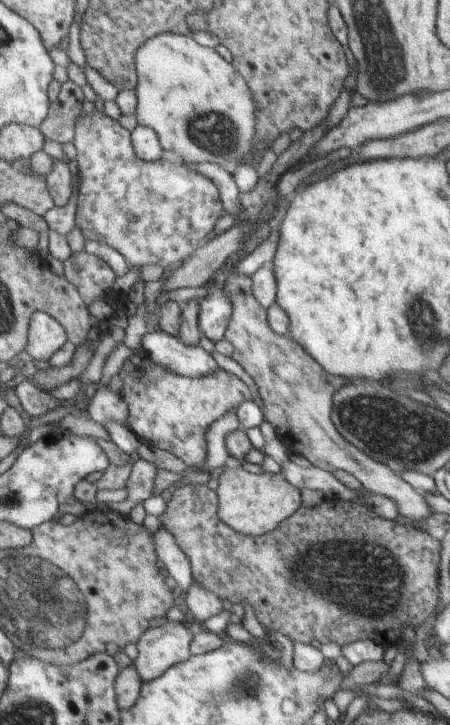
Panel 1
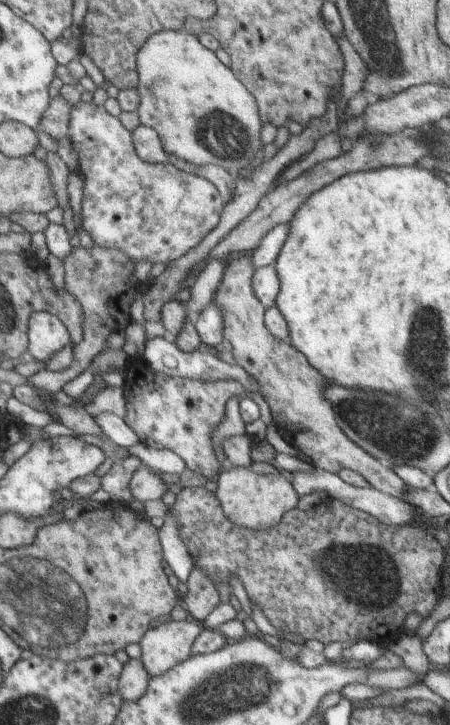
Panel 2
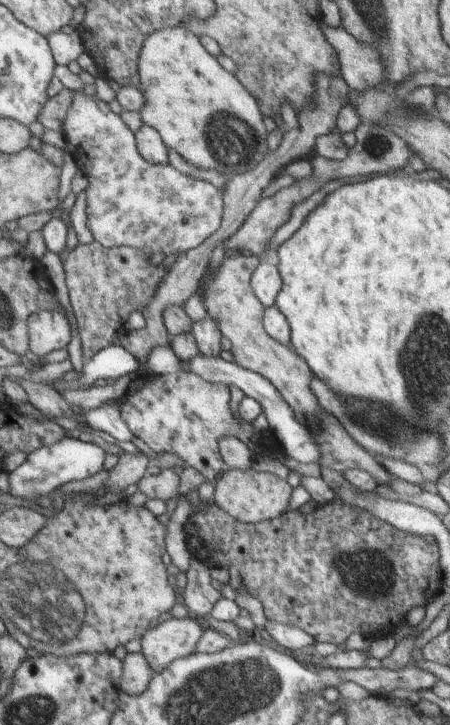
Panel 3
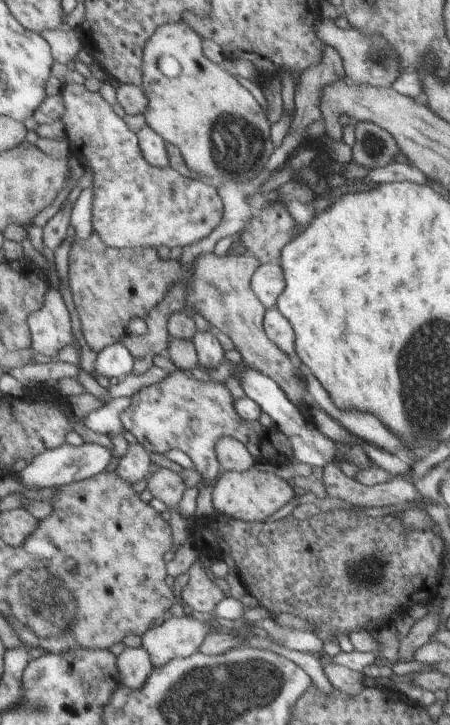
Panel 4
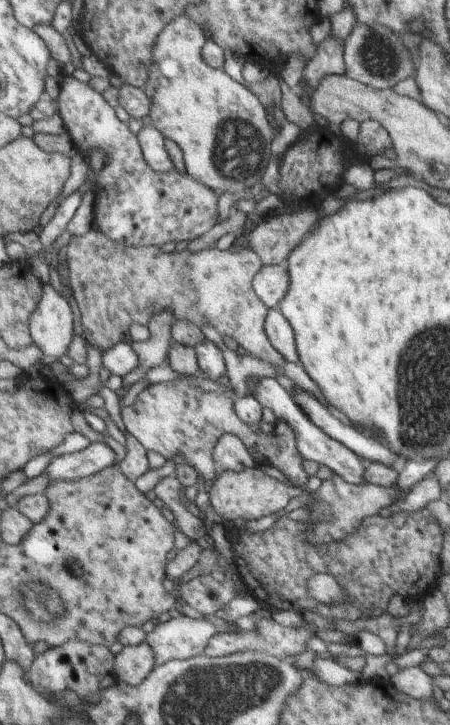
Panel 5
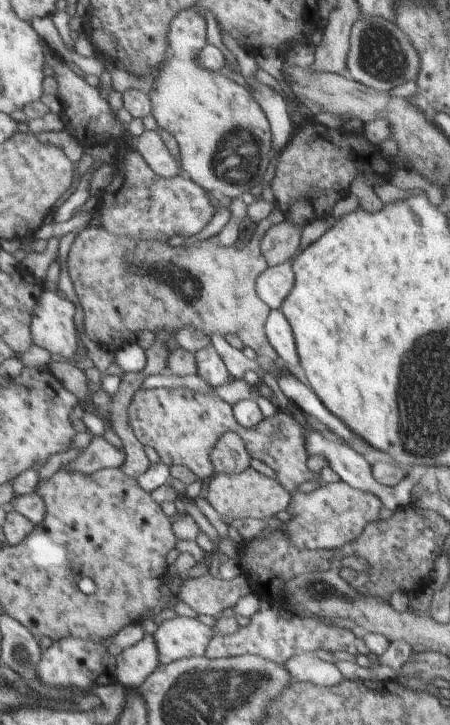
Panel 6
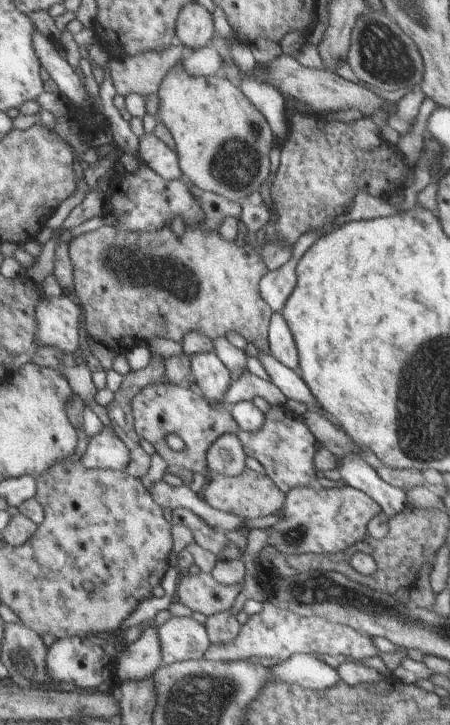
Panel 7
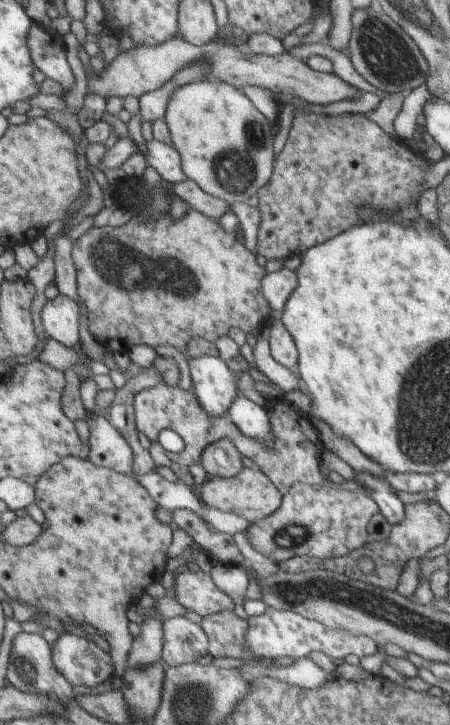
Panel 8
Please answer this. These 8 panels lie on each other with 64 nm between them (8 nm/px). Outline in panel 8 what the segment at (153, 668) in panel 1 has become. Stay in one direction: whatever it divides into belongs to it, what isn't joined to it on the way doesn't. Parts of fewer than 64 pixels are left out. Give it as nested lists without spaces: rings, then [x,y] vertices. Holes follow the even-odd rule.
[[[186,617],[163,621],[164,644],[162,661],[166,667],[196,663],[209,655],[209,638],[198,623]]]

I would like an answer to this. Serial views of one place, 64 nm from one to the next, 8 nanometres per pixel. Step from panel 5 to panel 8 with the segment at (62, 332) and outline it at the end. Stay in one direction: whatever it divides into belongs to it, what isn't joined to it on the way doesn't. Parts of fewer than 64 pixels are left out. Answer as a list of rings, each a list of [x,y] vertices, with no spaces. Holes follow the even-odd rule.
[[[60,293],[48,299],[41,312],[42,326],[48,338],[68,348],[78,347],[82,309],[75,300]]]

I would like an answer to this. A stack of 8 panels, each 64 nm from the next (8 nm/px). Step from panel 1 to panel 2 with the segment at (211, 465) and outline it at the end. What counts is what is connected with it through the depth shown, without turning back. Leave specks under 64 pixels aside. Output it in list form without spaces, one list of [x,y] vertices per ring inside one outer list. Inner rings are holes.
[[[230,398],[226,402],[225,418],[212,432],[212,442],[214,445],[214,450],[216,452],[216,457],[220,463],[224,461],[226,456],[222,449],[222,442],[224,438],[234,435],[246,435],[245,422],[242,420],[241,414],[239,412],[239,398]]]

